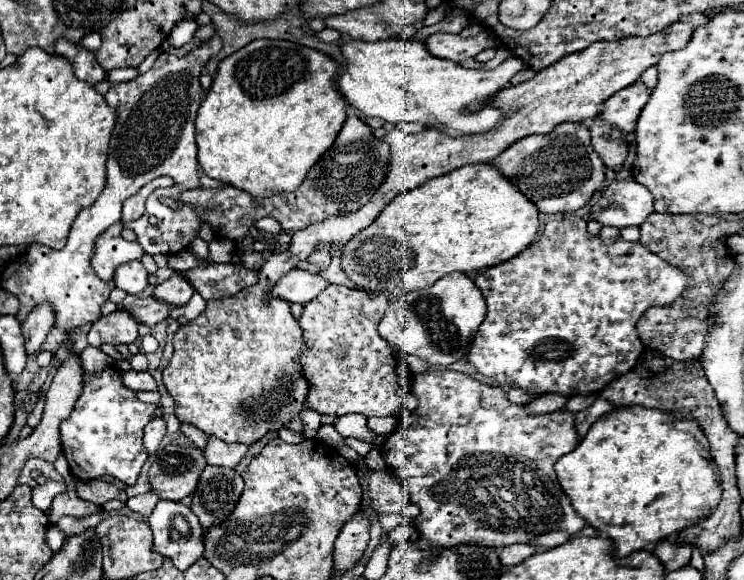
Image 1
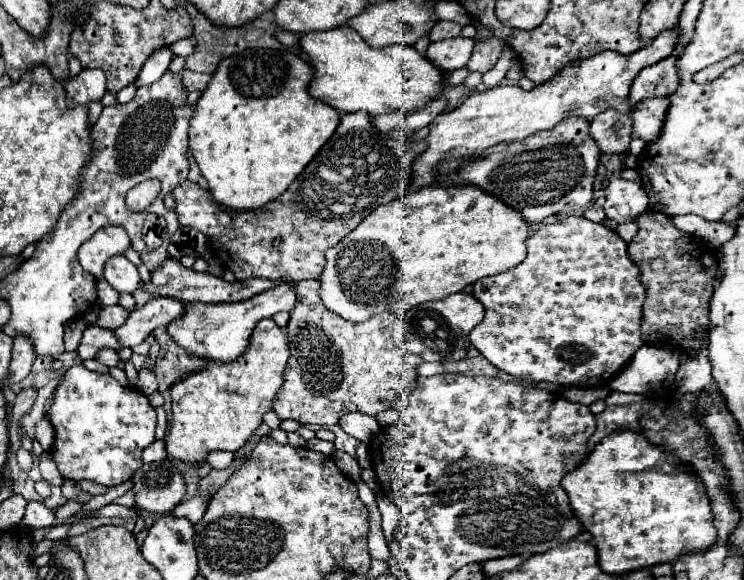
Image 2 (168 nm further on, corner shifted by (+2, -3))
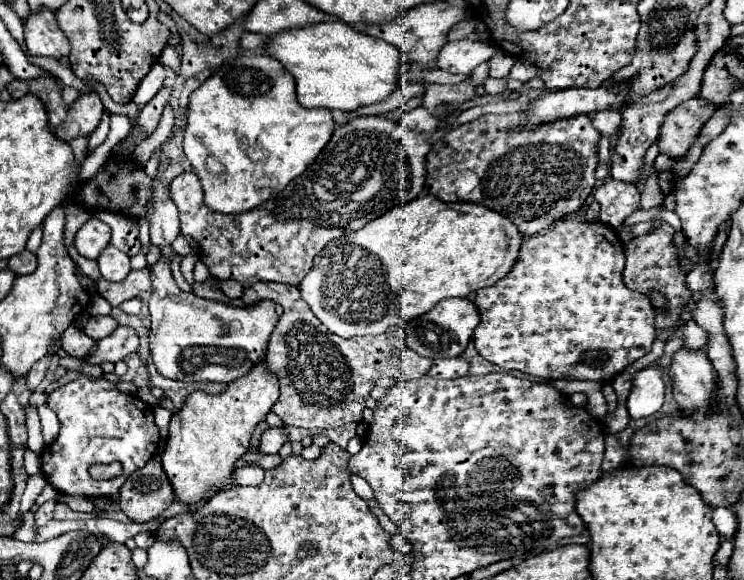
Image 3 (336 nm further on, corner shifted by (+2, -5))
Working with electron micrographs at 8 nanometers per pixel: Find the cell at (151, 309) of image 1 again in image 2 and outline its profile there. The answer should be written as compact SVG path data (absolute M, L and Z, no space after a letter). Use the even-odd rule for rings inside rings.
M119 305L103 307L103 309L99 311L97 321L95 321L93 325L103 327L103 329L111 329L111 331L113 331L113 329L117 329L119 325L123 325L127 317L129 317L129 311L125 311L125 309L123 309L123 307L119 307Z

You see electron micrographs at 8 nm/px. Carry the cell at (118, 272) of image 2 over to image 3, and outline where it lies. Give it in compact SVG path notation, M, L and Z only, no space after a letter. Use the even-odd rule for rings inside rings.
M113 245L105 247L105 251L99 255L97 263L99 263L101 275L107 281L113 281L113 283L121 283L129 275L129 271L131 271L129 257L123 251L115 249Z

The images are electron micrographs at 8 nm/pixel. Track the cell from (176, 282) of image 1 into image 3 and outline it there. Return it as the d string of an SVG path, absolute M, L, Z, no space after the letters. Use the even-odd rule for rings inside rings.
M117 327L109 337L97 341L97 349L95 355L89 363L101 365L103 361L111 361L117 363L123 357L127 357L129 353L135 353L139 349L139 335L133 327Z

